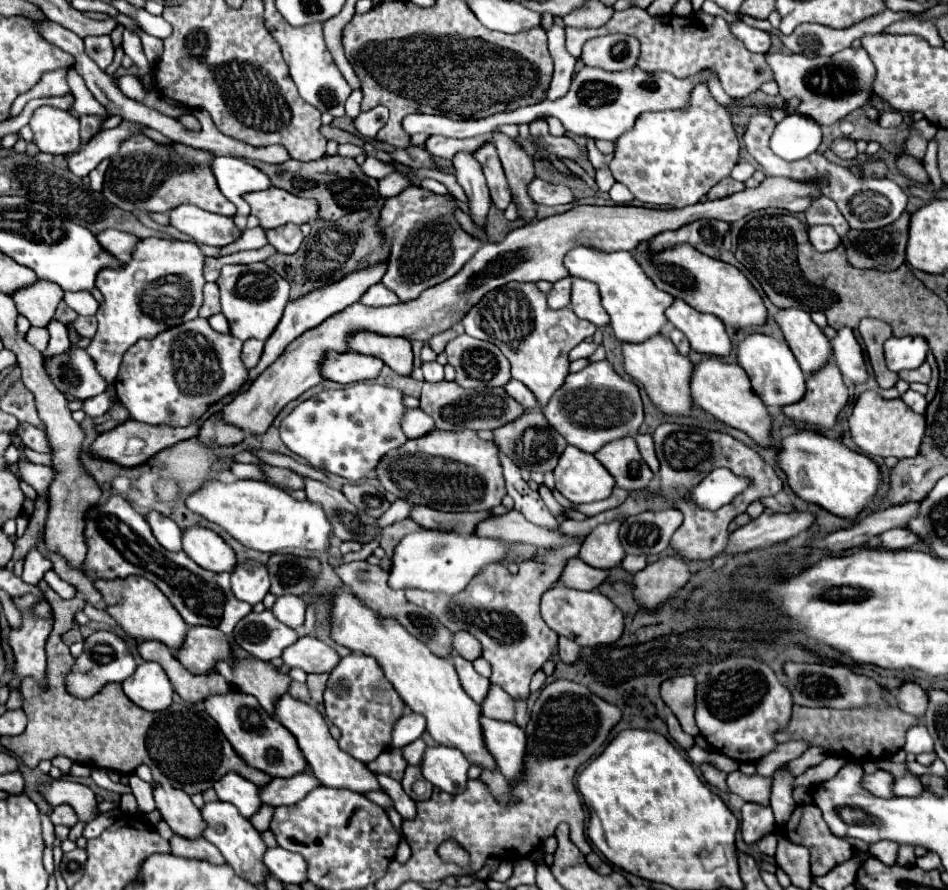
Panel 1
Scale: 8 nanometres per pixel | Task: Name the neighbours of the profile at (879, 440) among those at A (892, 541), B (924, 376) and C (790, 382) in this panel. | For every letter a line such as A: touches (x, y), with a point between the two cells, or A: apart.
A: apart
B: apart
C: apart

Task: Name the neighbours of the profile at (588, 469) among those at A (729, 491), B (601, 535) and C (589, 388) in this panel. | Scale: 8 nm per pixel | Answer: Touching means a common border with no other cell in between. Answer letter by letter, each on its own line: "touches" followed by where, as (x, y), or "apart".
A: apart
B: apart
C: touches (581, 449)

